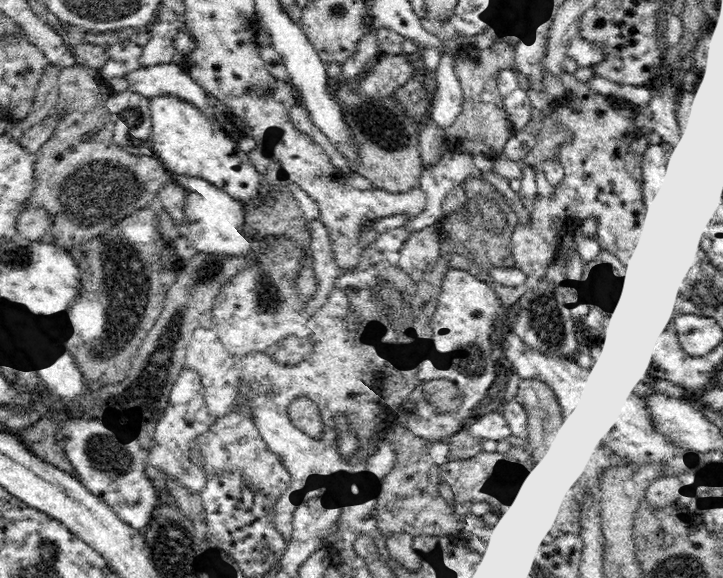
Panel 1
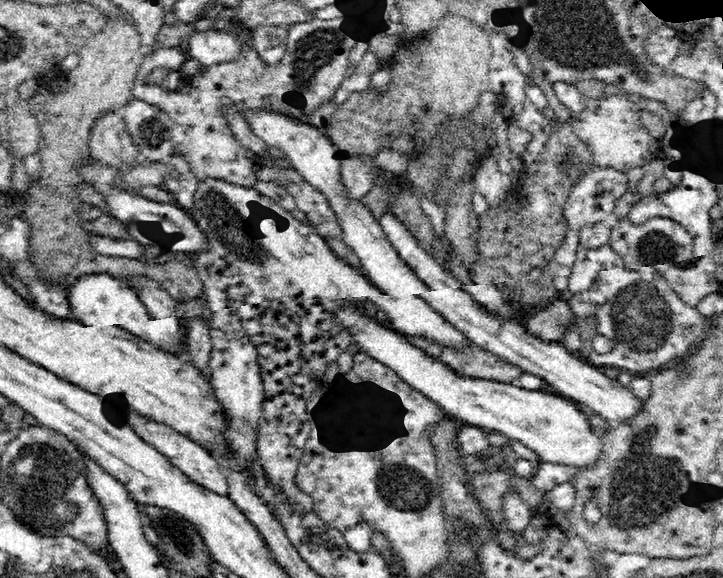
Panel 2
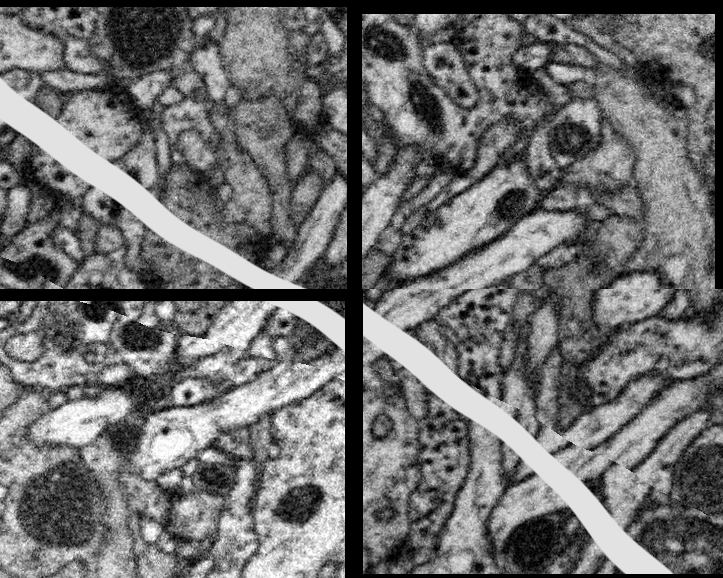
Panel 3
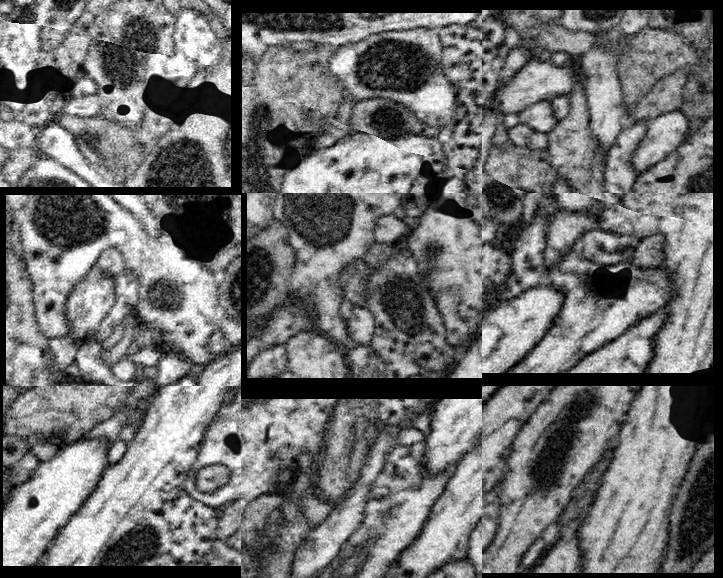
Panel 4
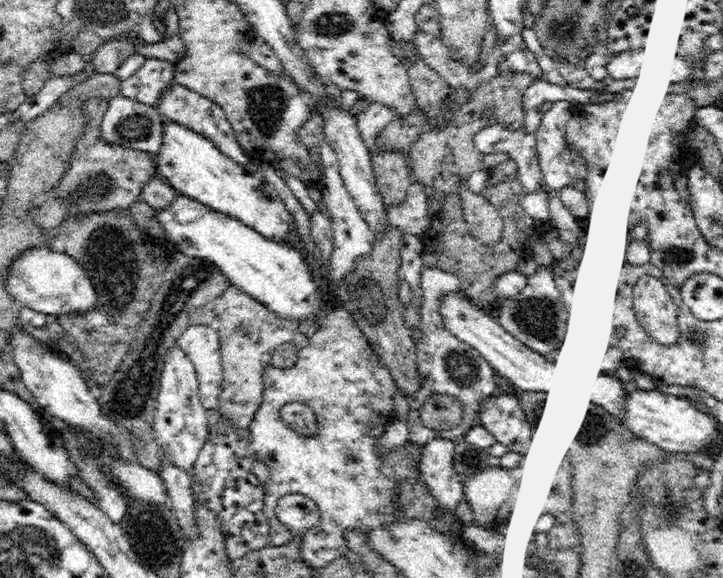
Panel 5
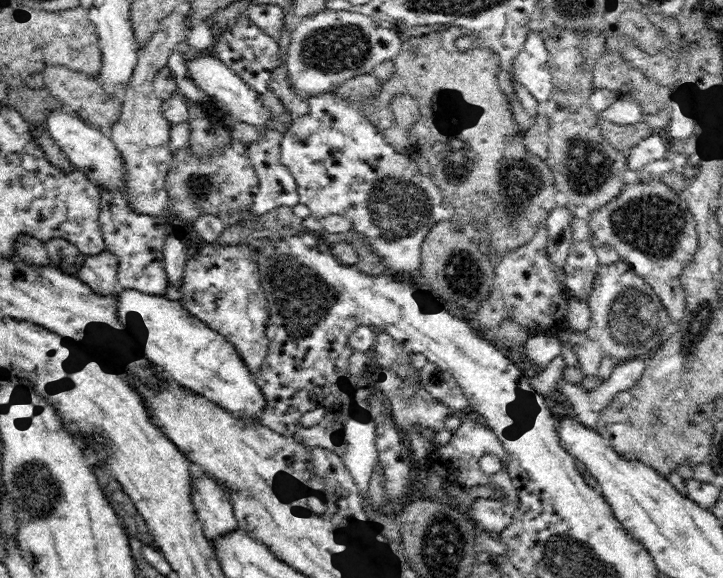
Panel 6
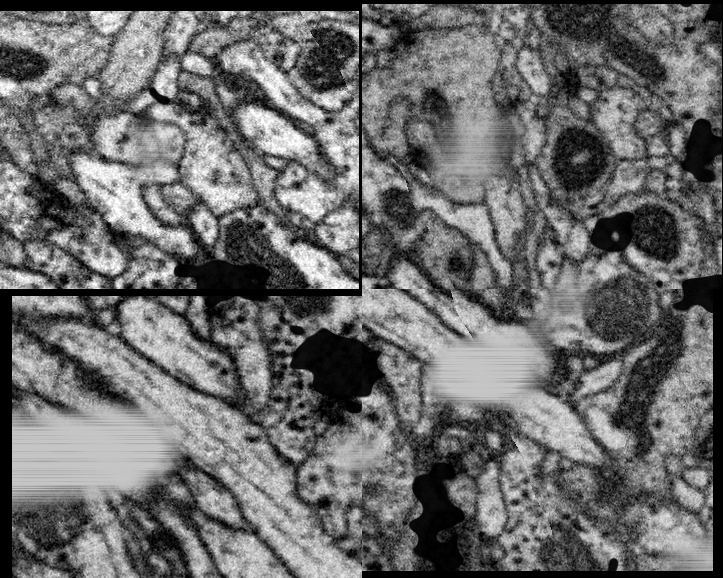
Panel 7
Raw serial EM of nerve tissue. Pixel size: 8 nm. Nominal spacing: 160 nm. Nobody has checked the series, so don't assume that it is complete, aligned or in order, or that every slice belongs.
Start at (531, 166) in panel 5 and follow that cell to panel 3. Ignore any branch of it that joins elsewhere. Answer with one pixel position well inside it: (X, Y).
(191, 112)

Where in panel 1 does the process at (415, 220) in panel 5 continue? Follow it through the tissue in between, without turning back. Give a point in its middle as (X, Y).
(223, 17)

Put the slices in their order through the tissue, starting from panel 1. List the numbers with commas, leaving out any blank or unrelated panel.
1, 5, 3, 2, 7, 6, 4

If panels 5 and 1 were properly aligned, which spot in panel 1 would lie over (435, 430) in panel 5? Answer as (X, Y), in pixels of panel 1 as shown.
(433, 421)

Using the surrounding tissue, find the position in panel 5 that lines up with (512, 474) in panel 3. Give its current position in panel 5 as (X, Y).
(169, 469)

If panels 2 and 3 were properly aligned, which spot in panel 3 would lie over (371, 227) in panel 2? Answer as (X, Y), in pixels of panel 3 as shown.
(336, 228)

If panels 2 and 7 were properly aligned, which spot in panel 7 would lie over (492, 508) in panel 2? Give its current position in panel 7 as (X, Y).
(472, 511)

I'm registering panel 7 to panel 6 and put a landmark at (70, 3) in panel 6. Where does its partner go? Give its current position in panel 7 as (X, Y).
(71, 21)

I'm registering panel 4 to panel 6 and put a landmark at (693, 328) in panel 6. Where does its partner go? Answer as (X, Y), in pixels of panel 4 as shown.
(22, 326)

